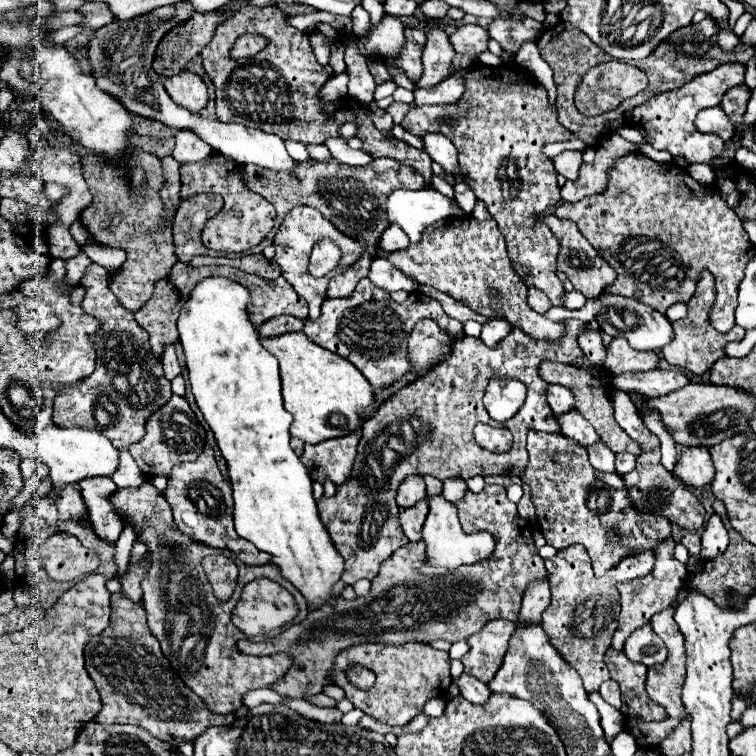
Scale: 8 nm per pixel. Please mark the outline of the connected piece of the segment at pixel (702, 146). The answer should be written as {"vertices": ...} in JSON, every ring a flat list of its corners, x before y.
{"vertices":[[722,64,712,72,696,76,696,80,686,82,682,88,674,92,664,92,662,96,652,96,646,104,634,108,632,122,642,132,646,142,656,150,666,150,672,156,684,156,690,164,712,164,714,158,722,156,724,142,714,134,700,134,694,126,694,118,702,108,710,108,720,104,726,90,744,82,744,66,742,64]]}

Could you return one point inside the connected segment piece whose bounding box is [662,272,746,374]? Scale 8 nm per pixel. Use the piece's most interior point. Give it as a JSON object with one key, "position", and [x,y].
{"position":[697,344]}

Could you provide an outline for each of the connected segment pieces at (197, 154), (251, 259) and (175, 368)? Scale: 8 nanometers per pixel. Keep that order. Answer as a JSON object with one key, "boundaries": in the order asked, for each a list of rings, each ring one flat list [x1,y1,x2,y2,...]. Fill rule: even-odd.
{"boundaries":[[[184,130,176,132,176,148,174,148,172,156,178,162,182,162,182,164,200,162,208,154,212,154,212,148,200,136,194,136,194,132,184,132]],[[262,254,244,256,244,258,228,258,228,256,212,258,212,256,206,256,206,266,208,266,208,264,226,264,226,266,234,266,234,268,240,268,240,270,244,270,244,272,262,276,262,278,266,278,266,280,276,280,276,278,282,274,280,268,278,268,278,264,266,260]],[[166,346,166,348,164,348,164,354,162,354,160,360,162,360,162,366,164,366,164,376,166,376,168,380,172,380,174,376,180,374,180,364,178,364,174,346]]]}

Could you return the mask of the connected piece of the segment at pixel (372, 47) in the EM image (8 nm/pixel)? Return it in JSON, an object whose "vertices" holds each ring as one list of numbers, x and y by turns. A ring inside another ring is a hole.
{"vertices":[[384,16,378,28,358,40,358,50,363,56,378,55,386,60,398,58,404,46,404,24,396,16]]}

